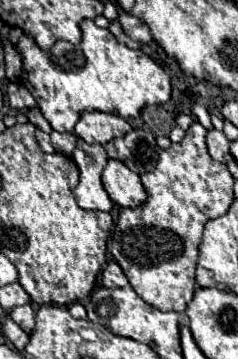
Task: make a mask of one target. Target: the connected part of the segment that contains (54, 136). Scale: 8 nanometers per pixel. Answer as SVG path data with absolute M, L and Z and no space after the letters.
M51 133L51 143L57 151L65 153L65 155L73 155L75 147L77 147L77 135L75 133Z

